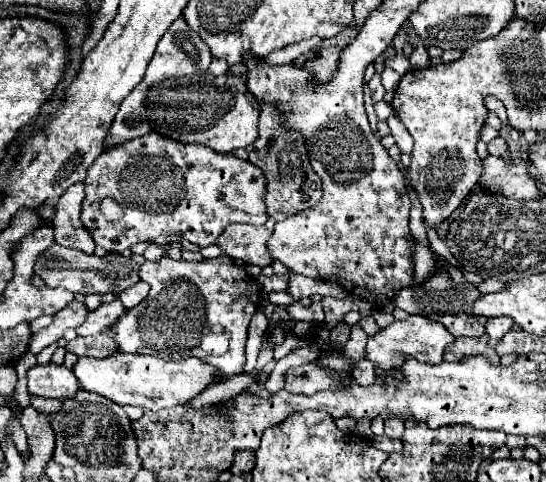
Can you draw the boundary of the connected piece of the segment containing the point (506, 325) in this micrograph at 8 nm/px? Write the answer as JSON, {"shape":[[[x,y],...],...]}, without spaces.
{"shape":[[[491,317],[487,319],[487,325],[485,325],[485,331],[489,335],[489,343],[495,345],[499,343],[499,339],[513,327],[513,321],[511,317]]]}

